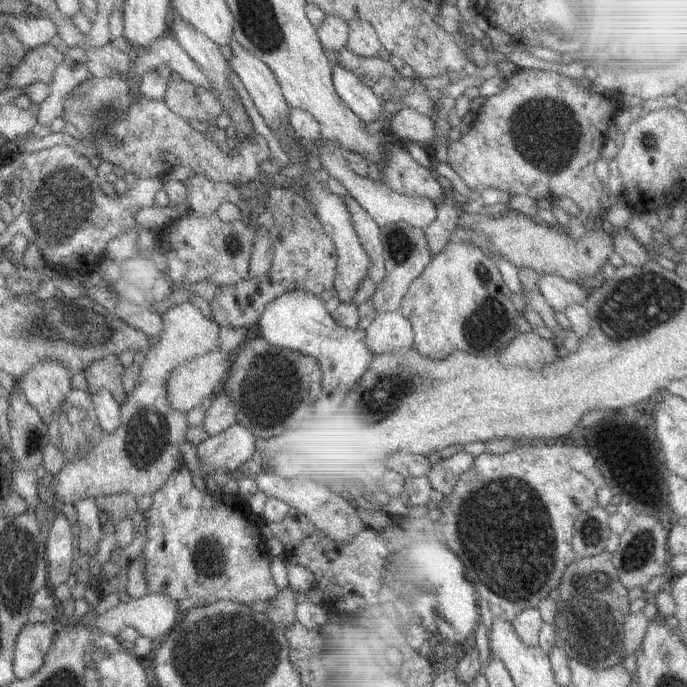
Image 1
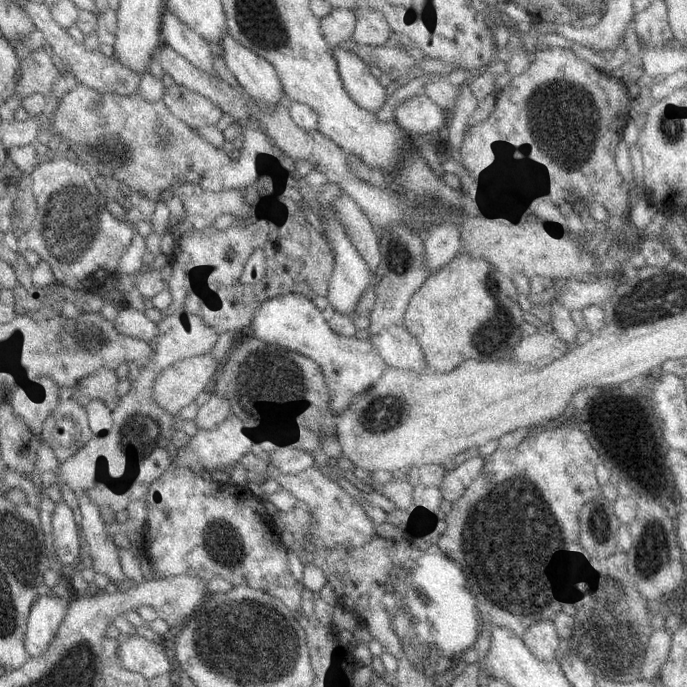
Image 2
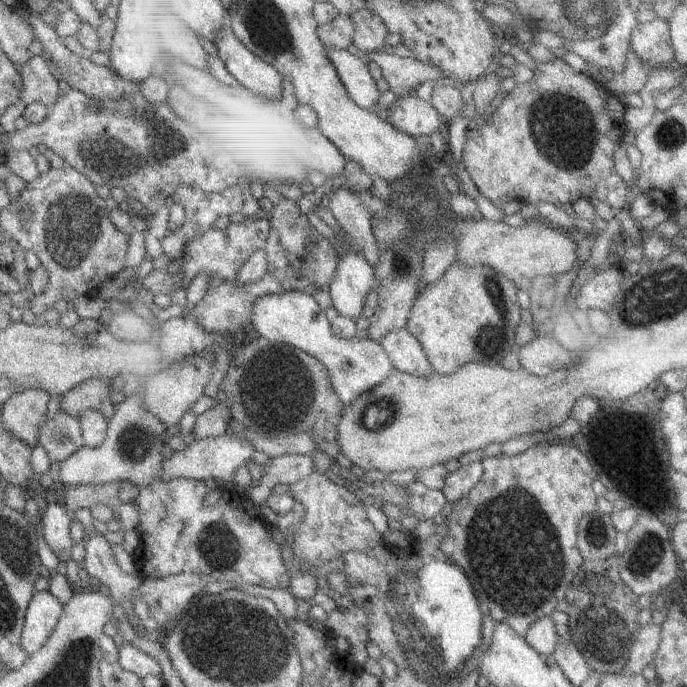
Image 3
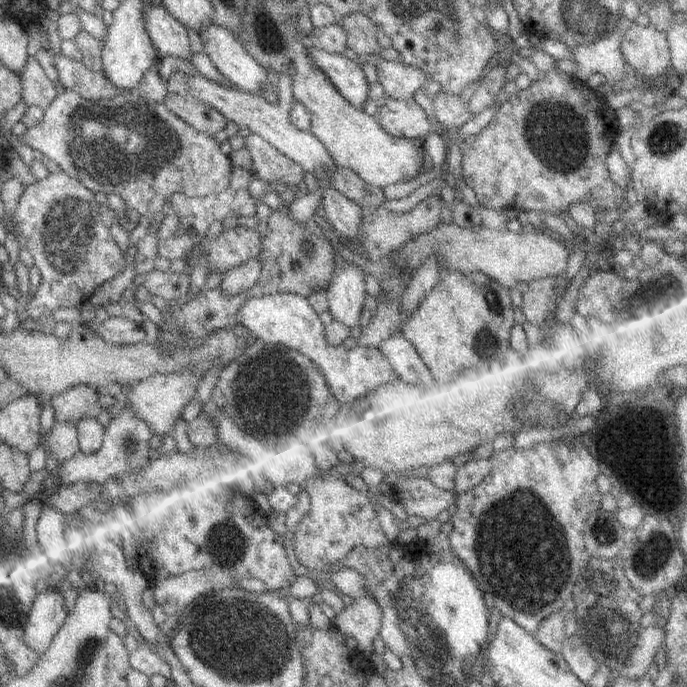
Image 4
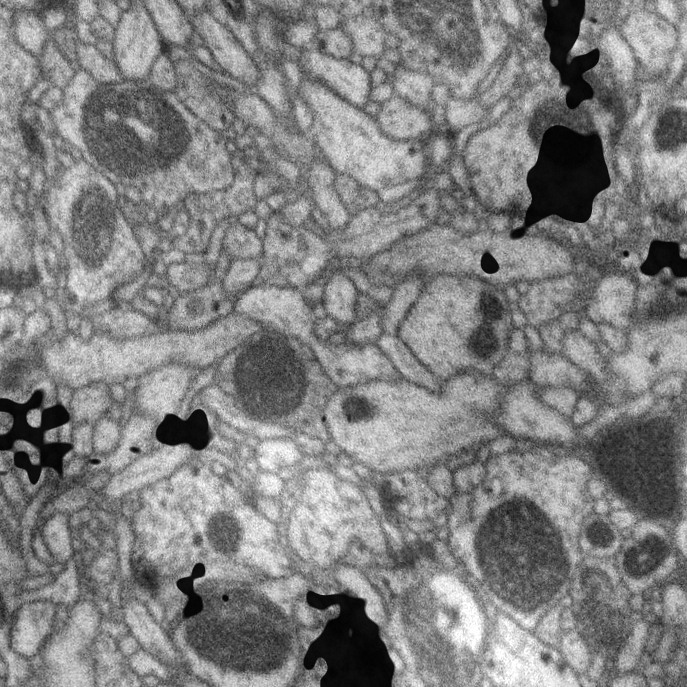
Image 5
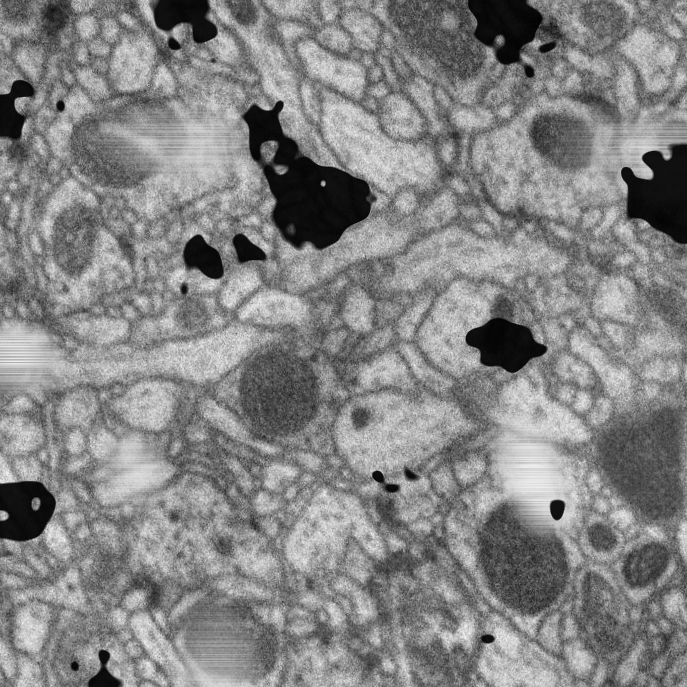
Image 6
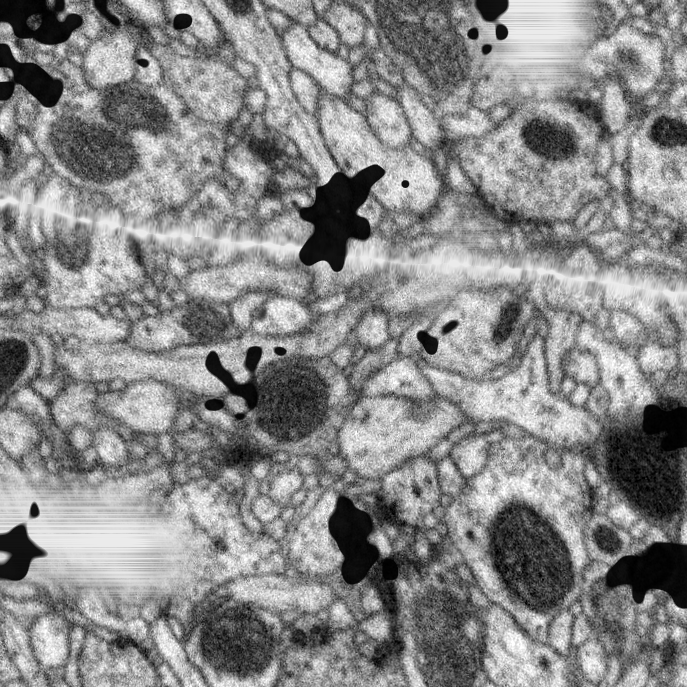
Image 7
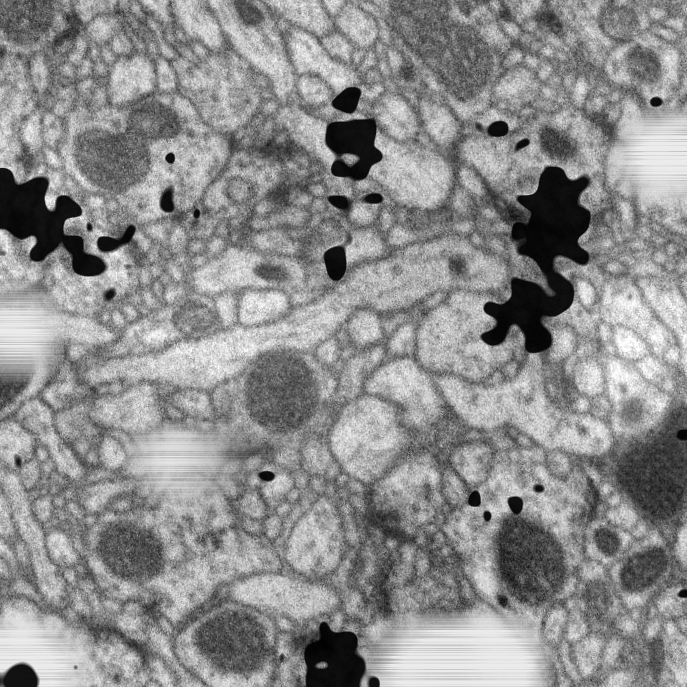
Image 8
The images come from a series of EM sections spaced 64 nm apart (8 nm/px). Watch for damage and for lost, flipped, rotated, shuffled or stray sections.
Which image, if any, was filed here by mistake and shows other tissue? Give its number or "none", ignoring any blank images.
none

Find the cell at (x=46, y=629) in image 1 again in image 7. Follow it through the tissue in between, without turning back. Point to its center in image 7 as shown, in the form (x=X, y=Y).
(x=51, y=637)

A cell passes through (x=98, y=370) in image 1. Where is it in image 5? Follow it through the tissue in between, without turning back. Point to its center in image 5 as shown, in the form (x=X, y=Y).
(x=92, y=403)

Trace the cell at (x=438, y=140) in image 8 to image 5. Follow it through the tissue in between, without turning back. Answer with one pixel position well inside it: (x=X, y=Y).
(x=416, y=87)

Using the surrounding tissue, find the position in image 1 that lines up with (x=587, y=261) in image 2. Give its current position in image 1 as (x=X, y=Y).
(x=568, y=258)

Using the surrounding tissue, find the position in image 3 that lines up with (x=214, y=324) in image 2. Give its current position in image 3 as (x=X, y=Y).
(x=216, y=323)

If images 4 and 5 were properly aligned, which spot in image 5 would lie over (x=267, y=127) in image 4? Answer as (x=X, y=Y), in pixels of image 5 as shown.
(x=268, y=128)

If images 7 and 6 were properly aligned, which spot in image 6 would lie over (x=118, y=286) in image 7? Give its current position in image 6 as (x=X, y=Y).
(x=115, y=288)

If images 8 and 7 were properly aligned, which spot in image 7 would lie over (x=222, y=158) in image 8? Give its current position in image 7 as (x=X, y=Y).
(x=216, y=152)

